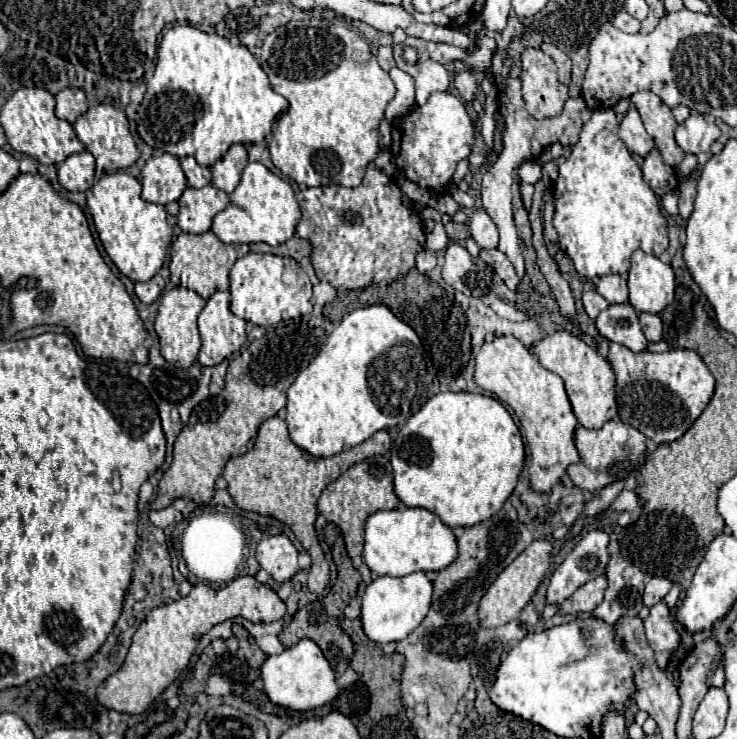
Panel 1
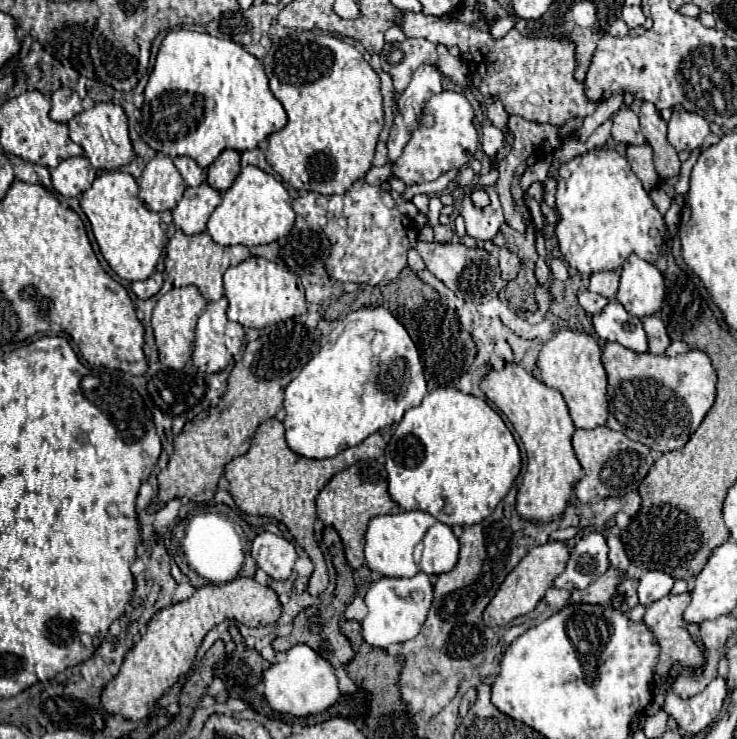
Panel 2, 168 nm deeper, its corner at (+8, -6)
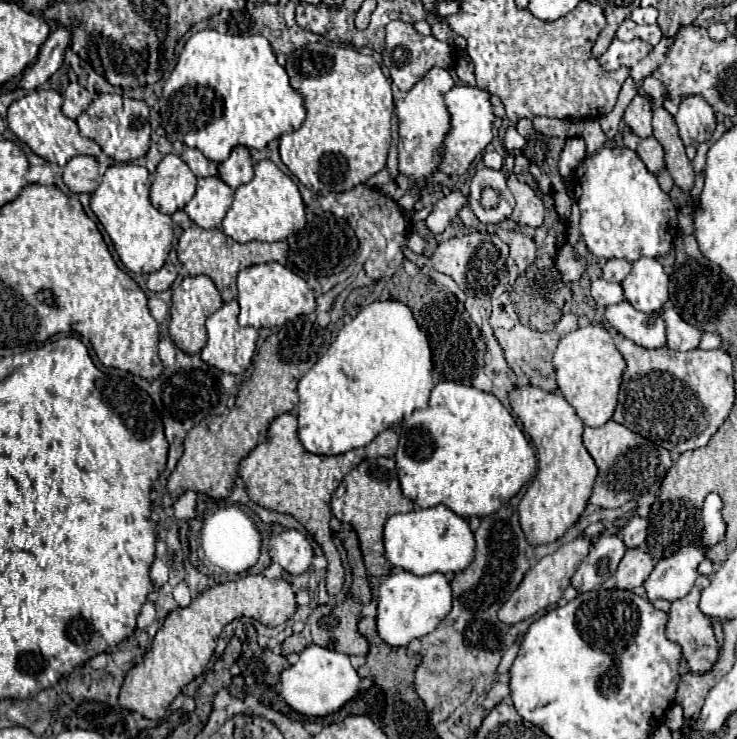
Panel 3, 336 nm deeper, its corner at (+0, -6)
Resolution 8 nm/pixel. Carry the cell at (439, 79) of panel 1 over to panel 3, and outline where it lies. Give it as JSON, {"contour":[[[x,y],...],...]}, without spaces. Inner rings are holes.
{"contour":[[[432,68],[414,84],[410,92],[402,100],[396,102],[396,116],[398,116],[398,156],[400,156],[400,172],[414,178],[416,184],[422,184],[426,176],[436,172],[440,162],[440,146],[450,130],[450,114],[444,104],[444,94],[454,86],[452,76],[444,68]]]}

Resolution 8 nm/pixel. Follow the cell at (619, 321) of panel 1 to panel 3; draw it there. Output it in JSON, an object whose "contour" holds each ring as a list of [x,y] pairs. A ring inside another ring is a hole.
{"contour":[[[624,300],[606,308],[606,320],[618,334],[630,338],[642,348],[662,348],[666,344],[664,320],[660,312],[644,314],[634,310],[632,304]]]}

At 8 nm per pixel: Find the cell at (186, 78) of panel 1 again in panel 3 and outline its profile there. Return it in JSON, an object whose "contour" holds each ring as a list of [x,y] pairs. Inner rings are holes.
{"contour":[[[212,28],[200,30],[188,38],[170,78],[164,82],[160,102],[162,126],[168,140],[178,140],[188,148],[196,148],[208,160],[214,160],[218,164],[226,160],[234,146],[262,150],[268,142],[280,138],[282,134],[298,130],[306,118],[302,96],[292,90],[286,70],[276,62],[270,42],[264,36],[220,34]]]}

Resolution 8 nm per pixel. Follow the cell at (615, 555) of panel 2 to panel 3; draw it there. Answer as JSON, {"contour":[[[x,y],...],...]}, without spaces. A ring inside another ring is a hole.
{"contour":[[[634,516],[622,530],[622,542],[626,544],[626,548],[640,548],[646,540],[646,528],[648,522],[644,518]]]}

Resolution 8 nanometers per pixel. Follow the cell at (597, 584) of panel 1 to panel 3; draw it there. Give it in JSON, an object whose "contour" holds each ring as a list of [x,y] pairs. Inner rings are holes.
{"contour":[[[628,550],[626,556],[622,558],[618,570],[614,572],[614,576],[610,576],[602,584],[602,588],[606,588],[606,590],[610,590],[610,588],[634,590],[634,588],[642,586],[642,582],[652,572],[652,568],[654,568],[654,560],[648,554],[642,554],[638,550]]]}

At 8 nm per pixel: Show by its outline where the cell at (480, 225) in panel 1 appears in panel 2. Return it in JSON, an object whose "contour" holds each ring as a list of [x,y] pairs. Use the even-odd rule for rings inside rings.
{"contour":[[[472,186],[466,188],[466,194],[462,200],[462,210],[460,210],[460,214],[464,216],[464,222],[466,222],[466,232],[476,240],[492,240],[498,234],[500,224],[504,222],[498,192],[494,186],[488,186],[486,192],[490,194],[492,202],[488,208],[480,210],[470,202],[470,190],[472,190]]]}

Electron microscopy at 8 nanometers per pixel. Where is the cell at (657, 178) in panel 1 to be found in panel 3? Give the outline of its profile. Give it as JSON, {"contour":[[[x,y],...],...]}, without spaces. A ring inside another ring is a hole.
{"contour":[[[626,130],[624,132],[624,144],[642,158],[648,172],[660,174],[664,170],[664,148],[660,146],[660,142],[654,136],[638,138],[636,134]]]}

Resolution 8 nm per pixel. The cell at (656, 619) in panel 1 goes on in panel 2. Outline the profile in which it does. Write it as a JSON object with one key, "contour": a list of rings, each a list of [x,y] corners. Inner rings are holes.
{"contour":[[[684,592],[684,594],[668,594],[666,598],[654,602],[648,606],[646,610],[646,616],[644,616],[644,622],[650,626],[650,630],[656,634],[658,638],[658,644],[660,644],[660,658],[658,658],[658,666],[656,666],[656,672],[662,680],[668,678],[668,670],[674,666],[674,664],[682,664],[690,670],[696,670],[704,664],[704,654],[700,650],[700,646],[692,640],[690,632],[686,630],[686,622],[682,618],[686,606],[690,604],[690,592]]]}

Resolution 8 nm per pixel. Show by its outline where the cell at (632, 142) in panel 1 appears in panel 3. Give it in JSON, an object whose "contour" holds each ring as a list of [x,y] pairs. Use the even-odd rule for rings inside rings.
{"contour":[[[636,94],[630,106],[624,112],[626,126],[640,138],[648,138],[652,134],[652,106],[650,98]]]}

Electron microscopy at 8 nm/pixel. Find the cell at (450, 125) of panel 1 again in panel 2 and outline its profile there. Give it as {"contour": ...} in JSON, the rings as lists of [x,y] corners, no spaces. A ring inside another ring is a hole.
{"contour":[[[444,90],[440,94],[434,94],[426,104],[426,112],[434,114],[434,126],[420,126],[418,130],[414,130],[402,156],[392,166],[394,176],[404,180],[406,186],[436,180],[450,170],[468,166],[480,144],[478,130],[474,126],[474,108],[462,92]]]}

